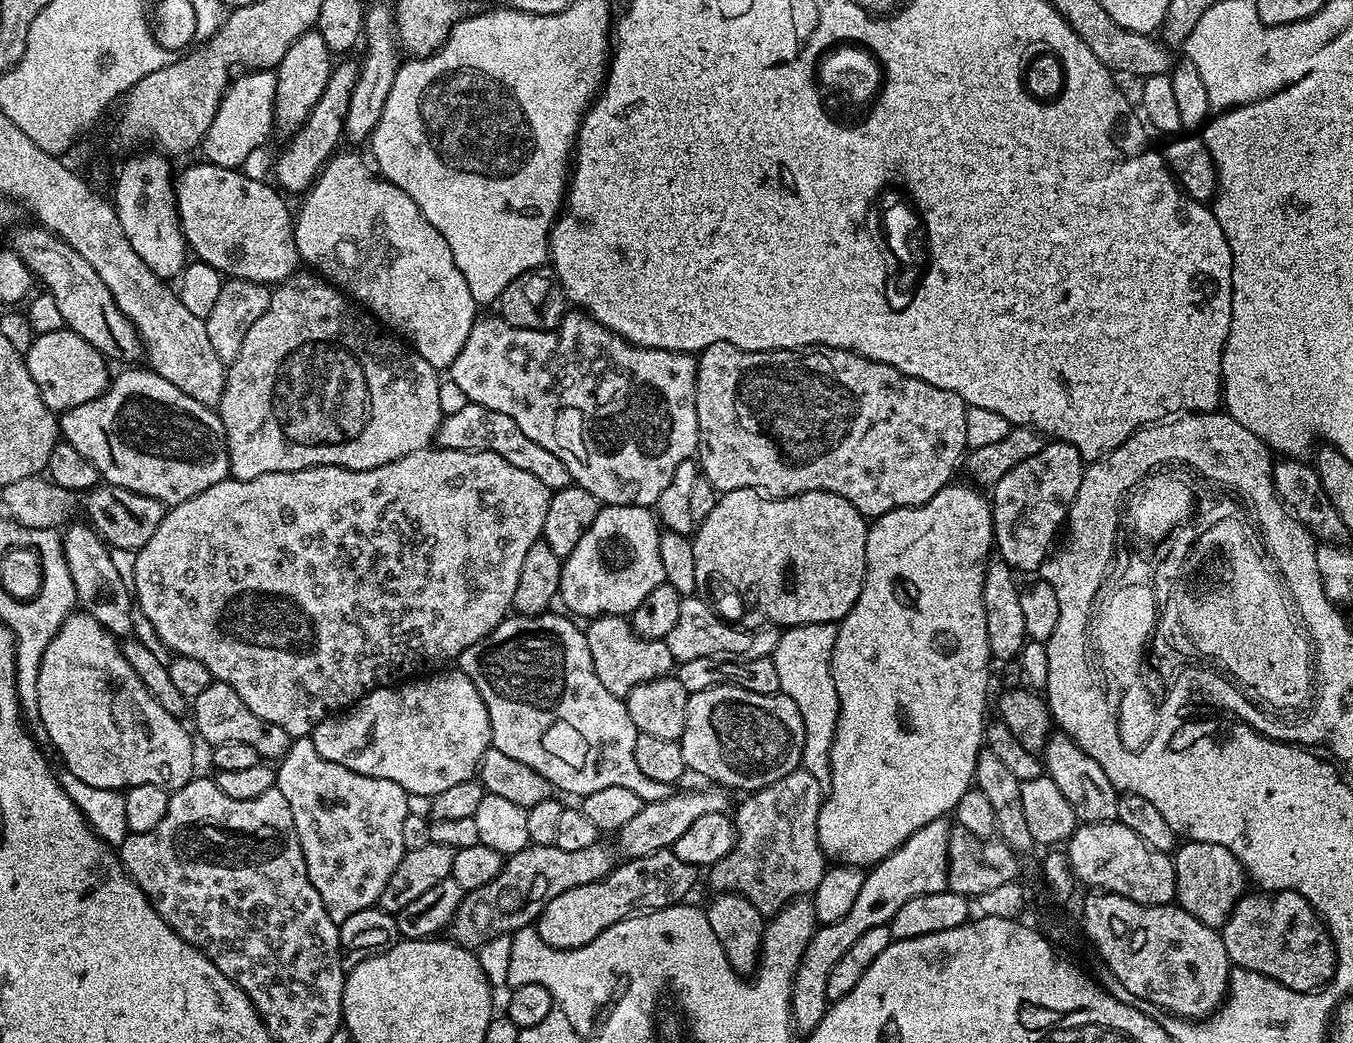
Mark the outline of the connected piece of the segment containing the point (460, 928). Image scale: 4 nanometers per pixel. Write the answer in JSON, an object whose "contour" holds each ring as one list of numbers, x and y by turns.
{"contour":[[604,842,586,846,586,850,562,850,555,844,529,843,518,854,505,859,504,869,498,878,486,886,478,886,478,890,464,893,452,923,446,929,447,935,463,948,480,950,488,939,507,937,519,928,535,925,542,910,554,898,558,898,558,894,566,894,566,890,574,890,574,886,598,882,612,873,618,860,613,849,609,848]]}

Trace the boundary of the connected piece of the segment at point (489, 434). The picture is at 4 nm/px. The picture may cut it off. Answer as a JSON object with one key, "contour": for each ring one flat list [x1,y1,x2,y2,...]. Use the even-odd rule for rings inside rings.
{"contour":[[467,402,461,403,461,408,456,408,452,413,445,415,440,421,440,429,436,432,435,443,442,448,450,450,466,450,467,452,493,452,498,454,498,458,506,458,506,462,510,462,510,466,518,466,518,470,526,470,526,474,534,474,538,478,538,482,542,482,542,486,553,490,558,488,569,487,573,483,570,470,566,470,566,465,554,454,550,454,550,450,546,450,546,446,538,446,538,442,534,442,534,438,526,438,526,434,522,434,522,430,518,430,518,422,514,422,514,418,506,418,506,414,498,414,498,410,486,410,486,406,478,406]]}

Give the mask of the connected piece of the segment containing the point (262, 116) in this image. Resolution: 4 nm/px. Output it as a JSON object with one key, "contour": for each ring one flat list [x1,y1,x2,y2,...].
{"contour":[[248,70,237,75,228,85,218,110,214,114,214,122,210,122,210,130,206,130,202,141,202,152,213,164,221,164,224,168,236,168,271,132,274,132,276,119,276,74,272,70]]}

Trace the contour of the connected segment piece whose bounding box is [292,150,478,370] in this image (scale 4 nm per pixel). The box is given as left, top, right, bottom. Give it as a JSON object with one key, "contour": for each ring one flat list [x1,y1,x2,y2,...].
{"contour":[[343,150,337,151,332,159,325,164,320,175,316,177,315,184,301,199,305,200,300,204,300,213,297,211,294,216,292,233,296,239,296,253,300,255,300,259,305,265,308,263,312,267,309,269,315,270,328,283,335,284,345,296,368,309,387,329,402,337,420,357,425,358,426,362,430,362,432,368,449,369,454,358,458,356,462,346,465,345,466,338,469,337,469,332,477,319,476,299,470,294,470,286,466,286,462,272,458,270,458,266,454,262,454,254,450,254,450,246,446,246,446,238,442,238,442,234,438,234,438,230,434,230,434,226,430,226,430,222,426,222,426,218,420,213,418,206,408,194,400,192,398,186,394,186,383,176,377,174,369,165,368,168,354,153,343,152]]}

